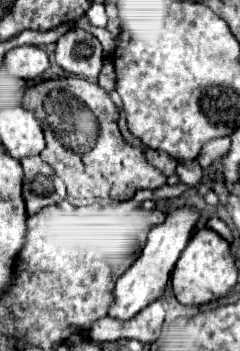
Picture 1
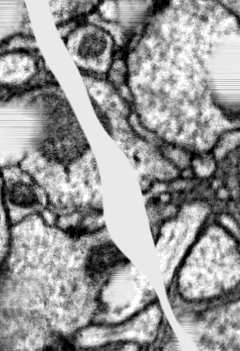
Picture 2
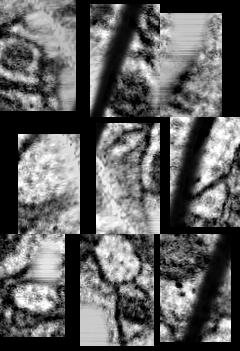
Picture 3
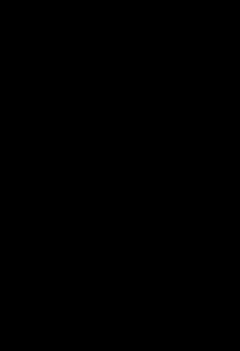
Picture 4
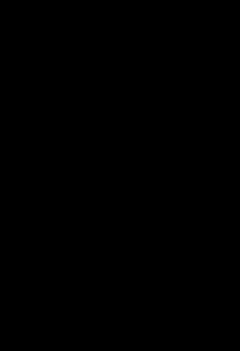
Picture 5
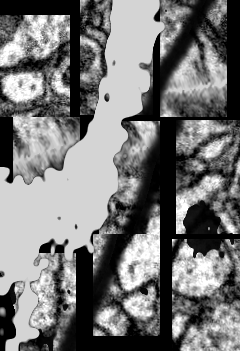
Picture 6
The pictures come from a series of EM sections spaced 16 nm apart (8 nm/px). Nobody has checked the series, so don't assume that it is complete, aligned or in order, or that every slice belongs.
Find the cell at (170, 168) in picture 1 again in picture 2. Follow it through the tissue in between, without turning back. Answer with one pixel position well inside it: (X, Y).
(182, 160)

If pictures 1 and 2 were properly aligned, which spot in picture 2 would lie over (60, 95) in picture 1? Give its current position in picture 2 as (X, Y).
(46, 102)

